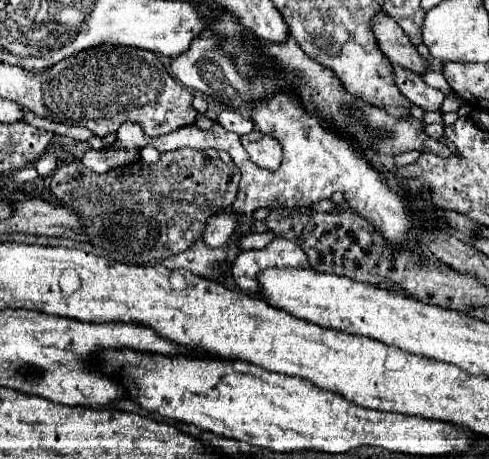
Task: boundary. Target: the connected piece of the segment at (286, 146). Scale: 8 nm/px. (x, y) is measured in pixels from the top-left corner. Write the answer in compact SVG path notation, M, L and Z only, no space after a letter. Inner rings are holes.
M274 93L268 101L268 109L260 109L260 107L252 109L252 121L266 135L272 135L280 141L282 151L284 151L280 169L269 171L254 164L248 153L244 151L240 137L232 131L226 131L220 123L214 123L208 131L202 131L192 125L192 127L182 127L178 131L172 131L170 135L152 137L152 139L142 133L140 125L122 125L118 129L118 139L114 145L100 149L100 151L86 151L82 163L94 173L106 173L114 167L134 161L138 157L140 147L144 147L144 145L152 145L158 151L173 151L187 147L190 149L212 147L212 149L228 151L234 164L242 171L238 197L236 197L234 205L228 207L226 211L238 211L238 213L252 215L260 207L268 207L268 209L278 207L278 205L312 207L314 203L328 199L328 197L332 197L332 193L340 191L346 197L348 205L358 215L368 219L382 233L382 237L394 247L406 243L412 227L424 227L424 223L420 223L410 213L410 209L424 213L428 219L436 219L436 215L432 213L432 209L434 209L432 203L416 199L416 197L404 193L404 189L400 189L400 191L390 189L386 185L386 181L380 177L380 173L364 159L362 149L354 147L346 137L340 137L338 133L330 133L326 127L322 127L322 121L318 117L312 117L296 101L294 93ZM406 197L410 197L412 203L408 203Z

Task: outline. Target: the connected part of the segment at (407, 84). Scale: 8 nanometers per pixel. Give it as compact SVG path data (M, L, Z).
M392 65L394 67L394 75L396 75L396 87L400 89L400 93L414 105L418 105L424 111L438 111L442 101L444 101L444 93L426 85L422 75L414 75L408 69L402 69L400 65Z

